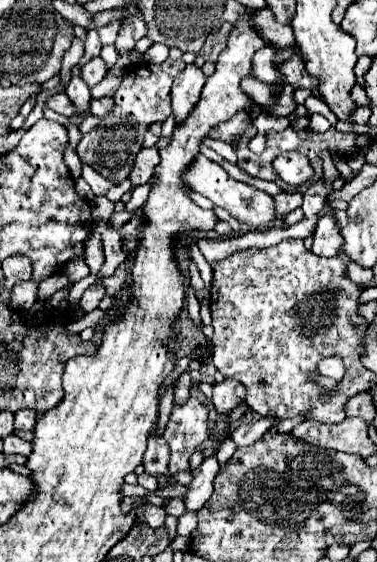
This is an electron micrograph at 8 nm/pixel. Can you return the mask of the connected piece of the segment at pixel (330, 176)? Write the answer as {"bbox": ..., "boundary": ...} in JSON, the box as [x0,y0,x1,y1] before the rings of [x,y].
{"bbox":[318,151,339,188],"boundary":[[[322,151],[318,154],[323,160],[324,182],[327,188],[332,188],[333,182],[338,178],[339,172],[335,167],[332,154],[329,151]]]}

